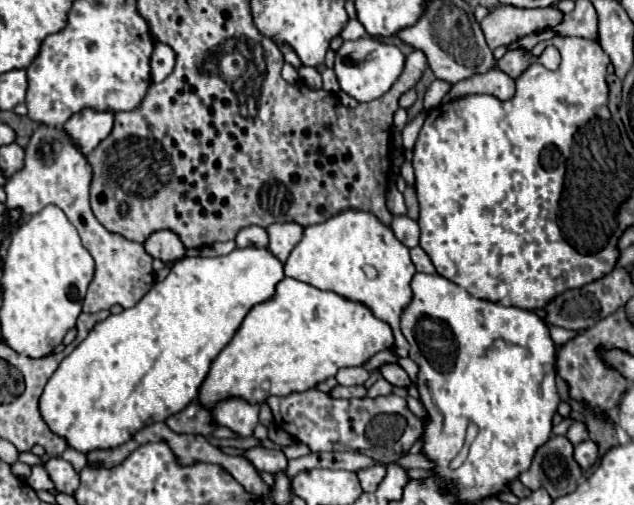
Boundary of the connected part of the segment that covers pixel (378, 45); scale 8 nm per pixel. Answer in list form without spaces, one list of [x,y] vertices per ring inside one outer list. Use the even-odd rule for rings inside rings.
[[[361,37],[357,41],[345,41],[335,53],[335,73],[341,85],[341,91],[355,97],[357,101],[379,99],[389,87],[397,81],[405,65],[405,55],[399,47],[387,45],[375,37]]]

